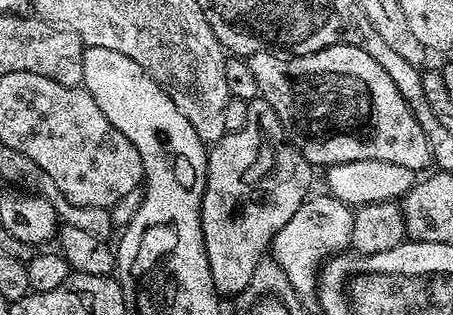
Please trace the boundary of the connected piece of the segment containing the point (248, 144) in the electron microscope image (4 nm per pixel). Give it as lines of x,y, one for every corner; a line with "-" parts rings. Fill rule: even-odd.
263,111
251,118
248,124
235,136
228,135
222,143
208,149
208,170
204,194
200,204
202,235
206,247
206,259
210,263
210,275
214,279
217,294
232,297
249,288
251,276
259,261
269,252
273,237
290,222
294,213
310,196
314,167
292,144
278,115

